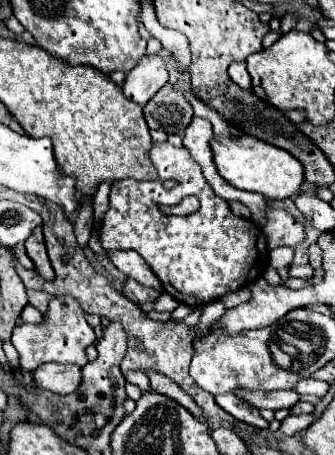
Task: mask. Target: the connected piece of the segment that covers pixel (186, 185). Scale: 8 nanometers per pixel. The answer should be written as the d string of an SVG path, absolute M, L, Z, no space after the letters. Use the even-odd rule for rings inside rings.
M169 141L165 143L153 143L151 147L151 163L157 169L157 179L151 183L127 183L115 181L111 185L109 196L110 206L103 225L101 225L101 245L103 249L133 249L137 251L145 263L151 267L151 271L159 277L163 289L173 295L179 303L201 307L211 301L217 301L229 291L237 291L251 281L255 281L263 269L267 269L267 245L261 235L261 229L253 225L251 219L243 219L233 215L227 201L217 197L209 183L205 181L201 167L185 147L173 147ZM173 179L177 185L173 189L165 189L163 181ZM195 195L199 199L199 209L191 215L165 215L161 213L159 205L179 205L183 197Z

